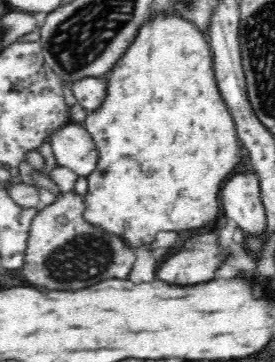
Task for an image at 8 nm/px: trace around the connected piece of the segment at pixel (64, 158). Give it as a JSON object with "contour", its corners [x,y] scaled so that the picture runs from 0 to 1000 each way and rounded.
{"contour":[[[265,337],[185,373],[200,450],[316,489],[353,467],[356,417],[335,376],[302,345]]]}

